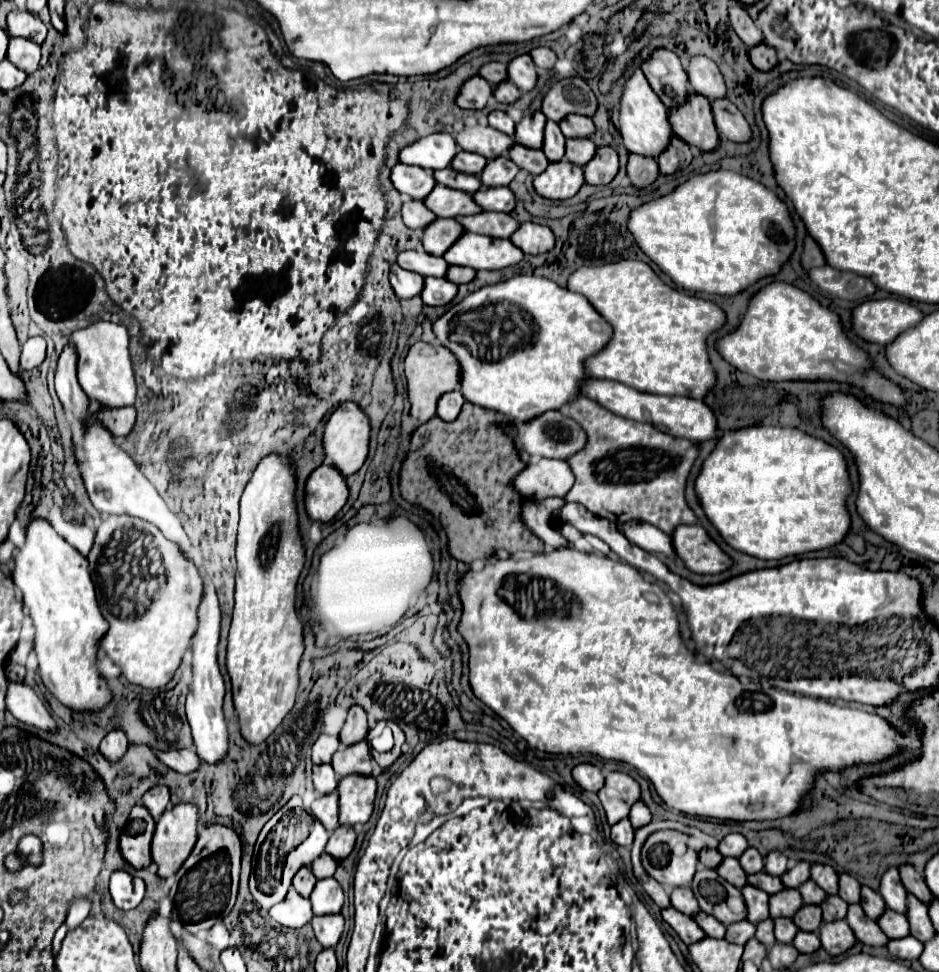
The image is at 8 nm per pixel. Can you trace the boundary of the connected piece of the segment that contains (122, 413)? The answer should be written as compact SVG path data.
M105 408L99 414L99 420L113 436L127 436L135 426L135 408Z

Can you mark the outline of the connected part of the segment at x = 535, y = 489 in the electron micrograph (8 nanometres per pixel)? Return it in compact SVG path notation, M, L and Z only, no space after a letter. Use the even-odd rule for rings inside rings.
M541 458L539 462L531 462L517 478L515 490L525 498L541 500L547 496L563 498L575 484L575 474L567 460L549 460Z

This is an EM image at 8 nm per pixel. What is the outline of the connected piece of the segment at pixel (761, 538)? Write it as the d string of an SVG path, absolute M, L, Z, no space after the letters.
M753 426L727 432L701 468L697 494L705 514L721 532L723 540L731 548L761 560L781 560L831 548L843 542L851 528L851 514L847 510L851 478L843 452L799 428Z

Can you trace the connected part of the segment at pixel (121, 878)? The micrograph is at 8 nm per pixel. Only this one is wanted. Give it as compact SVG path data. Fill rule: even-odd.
M113 872L111 876L111 896L117 908L133 910L141 904L145 896L145 884L127 872Z

